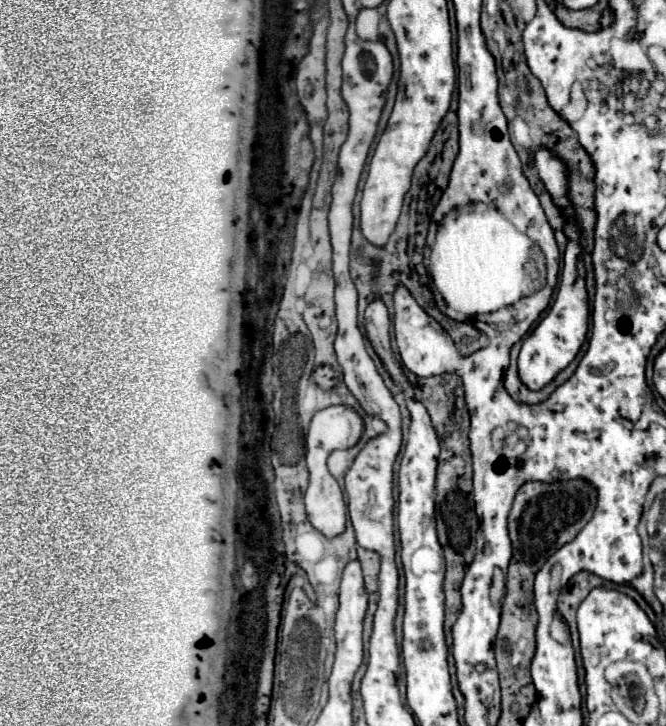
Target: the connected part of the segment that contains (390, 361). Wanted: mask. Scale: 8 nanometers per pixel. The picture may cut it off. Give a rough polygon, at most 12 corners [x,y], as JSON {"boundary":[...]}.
{"boundary":[[381,298],[365,308],[365,332],[389,376],[405,376],[389,344]]}

